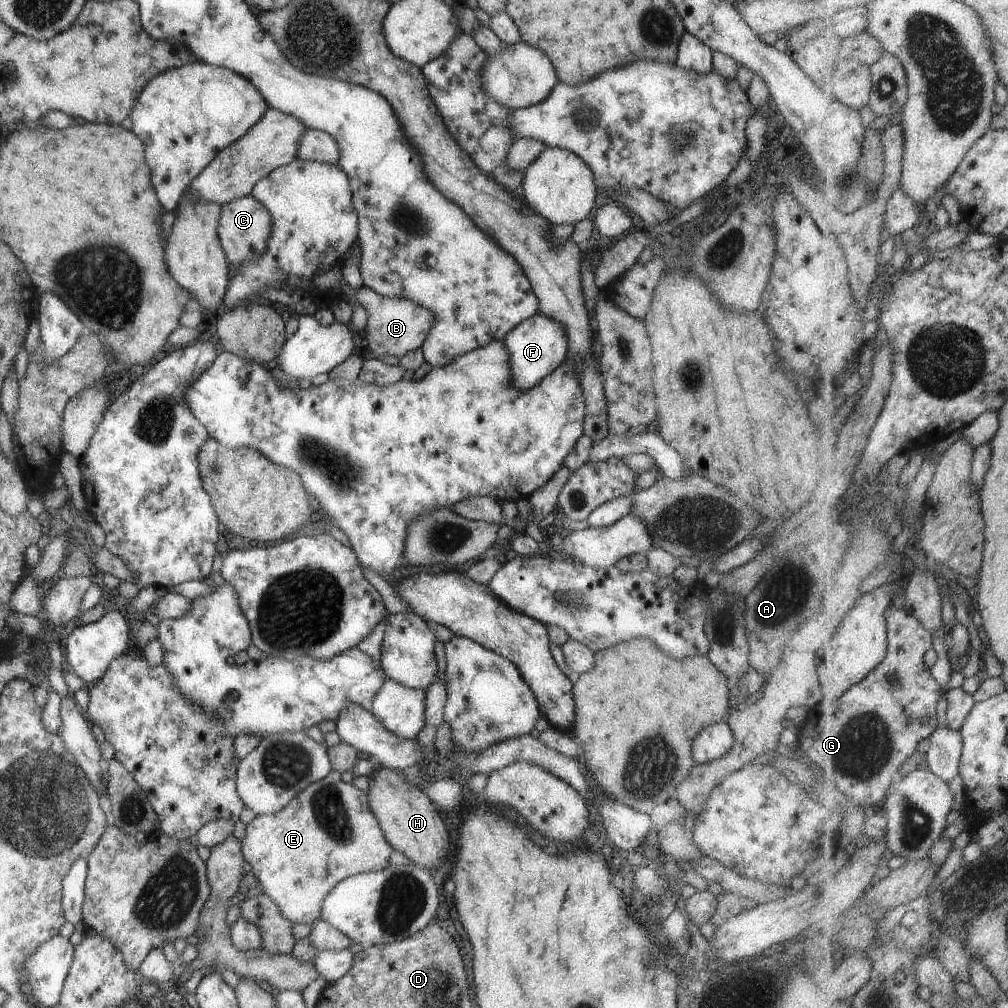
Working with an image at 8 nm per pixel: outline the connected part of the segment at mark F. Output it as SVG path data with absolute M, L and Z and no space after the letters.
M541 313L522 320L514 326L504 338L504 348L507 351L510 366L510 383L519 390L528 389L550 370L557 368L568 354L568 342L564 326Z

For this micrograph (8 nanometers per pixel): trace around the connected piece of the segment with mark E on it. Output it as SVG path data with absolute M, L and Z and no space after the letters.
M329 771L323 778L308 784L303 790L300 790L281 810L272 815L255 815L249 824L245 825L245 836L240 841L240 849L245 862L248 862L252 868L253 876L259 881L263 892L271 898L277 905L280 913L292 923L312 924L320 916L321 903L325 895L340 881L348 876L357 873L368 873L371 871L383 870L389 865L389 854L391 854L391 846L385 840L381 829L379 828L377 819L373 816L368 805L368 798L365 792L360 791L351 783L345 783L339 778L337 771Z

